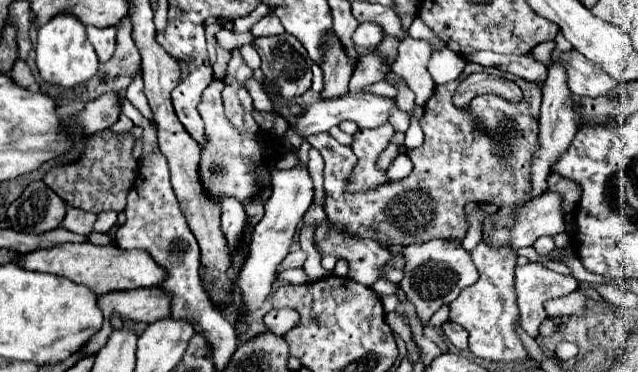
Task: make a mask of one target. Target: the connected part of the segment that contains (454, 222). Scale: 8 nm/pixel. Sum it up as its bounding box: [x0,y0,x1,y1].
[308,74,542,246]

